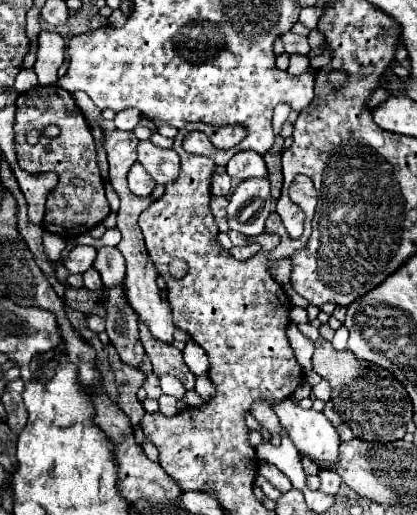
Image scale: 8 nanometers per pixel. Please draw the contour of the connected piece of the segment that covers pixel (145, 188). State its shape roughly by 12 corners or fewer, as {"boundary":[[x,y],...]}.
{"boundary":[[136,164],[128,172],[128,186],[136,196],[150,196],[156,182]]}

